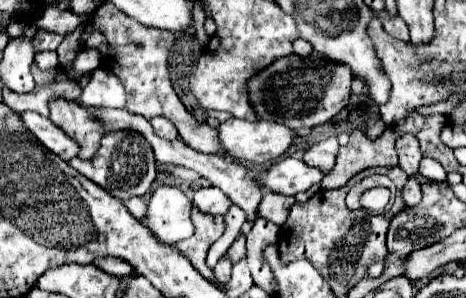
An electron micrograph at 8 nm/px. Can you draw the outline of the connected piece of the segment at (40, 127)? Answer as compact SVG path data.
M25 112L25 114L21 114L21 120L25 122L27 130L43 146L47 146L51 152L55 152L65 162L73 160L79 154L79 144L73 138L69 138L59 126L53 126L53 122L49 118L43 118L37 112Z

